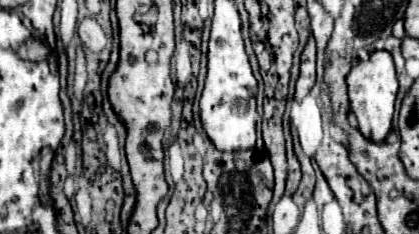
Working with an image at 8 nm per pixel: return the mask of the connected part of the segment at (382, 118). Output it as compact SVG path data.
M373 52L367 62L357 62L351 72L347 74L347 88L349 88L349 106L351 112L357 118L357 128L359 132L373 142L383 142L385 136L391 130L391 120L393 120L393 106L395 106L395 96L399 90L397 76L395 76L395 66L393 58L389 52Z

